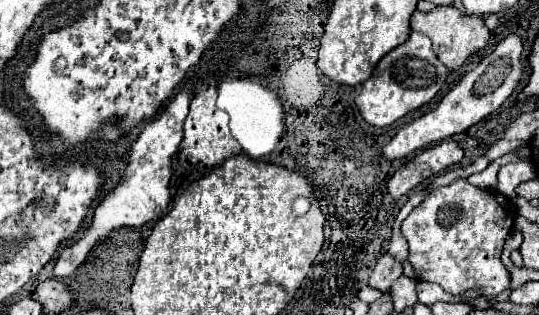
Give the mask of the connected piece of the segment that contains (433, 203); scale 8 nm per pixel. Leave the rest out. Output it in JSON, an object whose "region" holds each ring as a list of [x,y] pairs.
{"region":[[[458,178],[448,186],[432,190],[420,206],[416,206],[410,216],[402,222],[402,236],[408,242],[408,260],[414,266],[422,282],[436,282],[450,294],[464,294],[470,288],[482,286],[486,298],[496,298],[502,290],[510,286],[508,270],[504,268],[500,254],[506,236],[514,226],[516,210],[510,200],[494,190],[480,190],[468,180]]]}

